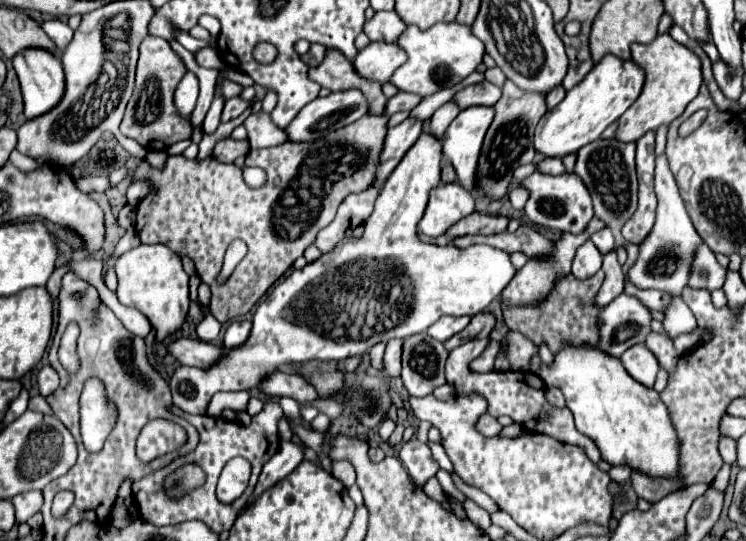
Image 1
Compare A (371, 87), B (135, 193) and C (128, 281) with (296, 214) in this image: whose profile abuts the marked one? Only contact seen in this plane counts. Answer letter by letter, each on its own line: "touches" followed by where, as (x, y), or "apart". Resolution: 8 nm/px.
A: touches (376, 113)
B: touches (147, 189)
C: touches (164, 245)

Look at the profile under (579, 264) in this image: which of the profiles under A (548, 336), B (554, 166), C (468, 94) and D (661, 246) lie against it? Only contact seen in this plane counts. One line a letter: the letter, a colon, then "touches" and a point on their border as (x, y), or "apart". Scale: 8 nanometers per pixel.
A: touches (586, 278)
B: apart
C: apart
D: apart

